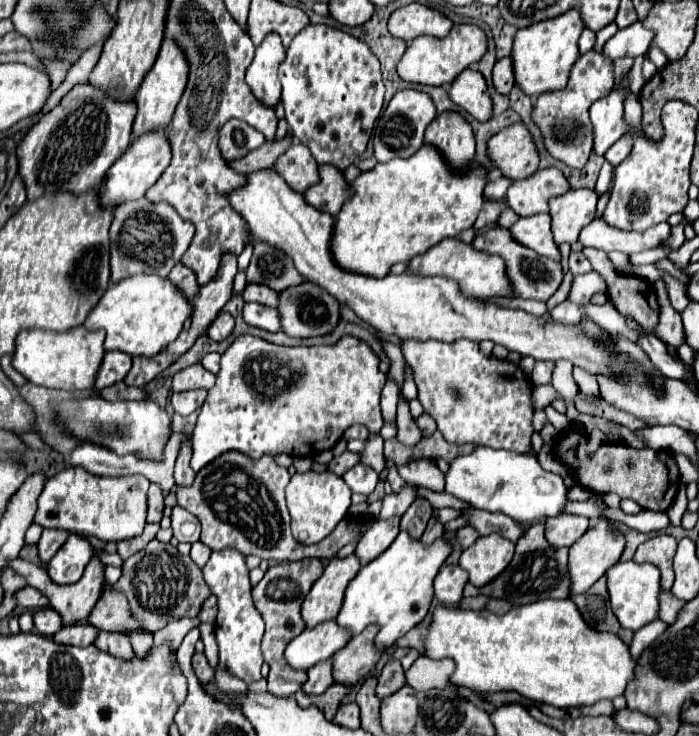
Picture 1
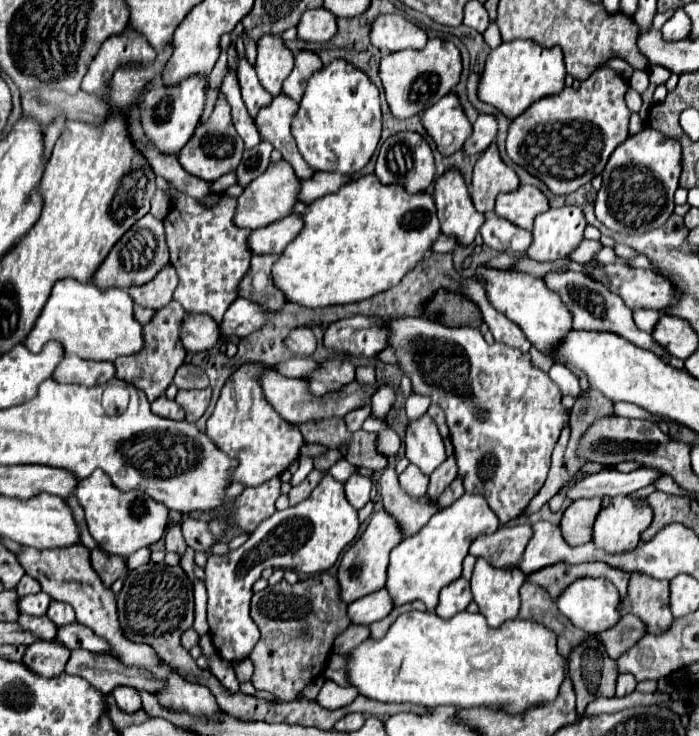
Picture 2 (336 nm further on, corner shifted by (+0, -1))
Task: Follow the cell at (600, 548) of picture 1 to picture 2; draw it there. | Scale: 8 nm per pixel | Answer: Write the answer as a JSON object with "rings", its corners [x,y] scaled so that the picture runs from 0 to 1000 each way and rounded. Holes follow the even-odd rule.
{"rings":[[[881,674],[876,677],[870,690],[861,690],[853,701],[850,717],[847,717],[847,736],[856,739],[864,750],[901,750],[910,745],[916,726],[930,715],[933,709],[933,693],[924,685],[924,679],[907,679],[901,674]]]}

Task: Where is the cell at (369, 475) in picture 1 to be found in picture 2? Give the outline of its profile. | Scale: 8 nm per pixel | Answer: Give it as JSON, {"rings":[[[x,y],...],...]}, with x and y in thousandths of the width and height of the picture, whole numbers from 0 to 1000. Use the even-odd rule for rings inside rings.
{"rings":[[[504,644],[498,649],[498,655],[492,658],[495,663],[495,677],[498,682],[515,693],[526,679],[529,679],[529,666],[532,666],[532,652],[526,647],[518,644]]]}

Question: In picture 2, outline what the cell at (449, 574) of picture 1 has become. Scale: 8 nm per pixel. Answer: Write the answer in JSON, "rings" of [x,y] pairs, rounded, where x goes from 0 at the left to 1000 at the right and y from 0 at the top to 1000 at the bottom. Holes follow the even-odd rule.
{"rings":[[[655,785],[655,788],[644,791],[638,799],[632,799],[629,821],[624,823],[624,834],[632,840],[647,840],[655,832],[667,829],[672,815],[675,815],[672,791],[664,785]]]}

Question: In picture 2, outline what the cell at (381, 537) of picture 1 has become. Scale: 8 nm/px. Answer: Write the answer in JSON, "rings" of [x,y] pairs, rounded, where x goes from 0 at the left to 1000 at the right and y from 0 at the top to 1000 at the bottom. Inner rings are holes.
{"rings":[[[561,633],[552,636],[544,647],[544,671],[546,671],[549,693],[558,701],[564,701],[564,707],[575,717],[578,728],[595,726],[607,712],[612,712],[618,698],[627,693],[624,682],[615,682],[609,674],[607,674],[607,679],[587,677],[572,663],[569,644]]]}

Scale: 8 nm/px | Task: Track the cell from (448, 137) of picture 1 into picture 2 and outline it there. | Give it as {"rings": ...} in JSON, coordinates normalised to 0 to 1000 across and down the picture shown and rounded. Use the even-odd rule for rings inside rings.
{"rings":[[[641,228],[621,245],[621,272],[632,318],[649,318],[655,332],[672,332],[695,293],[678,283],[670,253],[655,228]]]}

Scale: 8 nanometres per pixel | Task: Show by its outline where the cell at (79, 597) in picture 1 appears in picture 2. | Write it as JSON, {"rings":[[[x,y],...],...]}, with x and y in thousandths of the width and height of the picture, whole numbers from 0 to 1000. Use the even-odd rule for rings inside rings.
{"rings":[[[54,870],[54,875],[46,875],[31,899],[54,913],[57,918],[83,918],[92,913],[92,905],[100,894],[100,880],[94,880],[89,872],[77,870]]]}

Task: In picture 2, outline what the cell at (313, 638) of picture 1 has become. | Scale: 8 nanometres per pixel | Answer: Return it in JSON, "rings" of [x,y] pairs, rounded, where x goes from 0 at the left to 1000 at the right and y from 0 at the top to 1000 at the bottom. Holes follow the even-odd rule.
{"rings":[[[546,799],[541,804],[532,804],[498,823],[498,837],[504,848],[529,851],[538,842],[546,842],[561,829],[561,818],[555,804]]]}

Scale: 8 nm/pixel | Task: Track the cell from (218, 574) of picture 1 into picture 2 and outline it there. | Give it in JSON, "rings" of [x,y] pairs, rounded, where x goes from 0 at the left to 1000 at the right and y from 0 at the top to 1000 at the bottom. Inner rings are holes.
{"rings":[[[466,644],[438,679],[392,696],[340,747],[318,755],[300,753],[292,777],[298,799],[298,848],[309,886],[326,899],[358,891],[372,864],[369,851],[358,840],[358,813],[363,807],[361,798],[378,772],[418,772],[435,780],[464,777],[478,769],[486,750],[509,731],[512,715],[509,693],[492,674],[492,658]]]}

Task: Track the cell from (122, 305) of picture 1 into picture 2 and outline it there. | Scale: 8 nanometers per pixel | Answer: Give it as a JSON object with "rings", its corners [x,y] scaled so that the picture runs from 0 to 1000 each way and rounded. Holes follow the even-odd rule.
{"rings":[[[92,378],[77,386],[63,421],[34,467],[46,478],[57,478],[69,462],[83,462],[94,473],[94,481],[126,489],[166,489],[169,484],[186,484],[206,473],[203,440],[192,432],[192,408],[186,408],[183,394],[143,394],[132,383],[117,386],[106,378]]]}

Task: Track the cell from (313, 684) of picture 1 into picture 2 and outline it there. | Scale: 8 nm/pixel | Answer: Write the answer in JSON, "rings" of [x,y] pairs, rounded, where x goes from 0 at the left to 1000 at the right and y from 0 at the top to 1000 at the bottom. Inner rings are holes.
{"rings":[[[501,848],[498,856],[492,856],[481,870],[478,870],[478,886],[481,889],[501,889],[512,875],[518,875],[529,864],[526,851],[509,851]]]}

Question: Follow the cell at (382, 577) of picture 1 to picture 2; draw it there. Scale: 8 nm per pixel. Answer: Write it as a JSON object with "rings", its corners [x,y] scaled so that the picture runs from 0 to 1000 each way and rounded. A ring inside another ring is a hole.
{"rings":[[[664,671],[647,688],[635,690],[632,696],[627,693],[598,726],[578,731],[561,745],[549,799],[558,804],[564,826],[578,818],[604,815],[612,829],[621,829],[627,823],[629,802],[661,780],[661,761],[670,753],[672,736],[687,726],[710,723],[712,712],[712,701],[684,671]]]}

